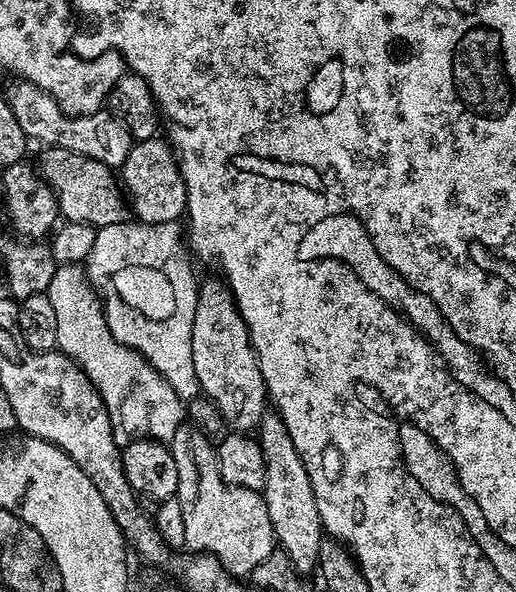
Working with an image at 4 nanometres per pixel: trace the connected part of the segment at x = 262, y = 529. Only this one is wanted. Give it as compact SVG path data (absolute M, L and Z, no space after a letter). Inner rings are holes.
M190 424L177 428L169 443L177 464L177 497L185 519L185 547L188 551L212 554L233 576L247 576L276 549L269 511L262 493L230 486L221 476L216 447Z

